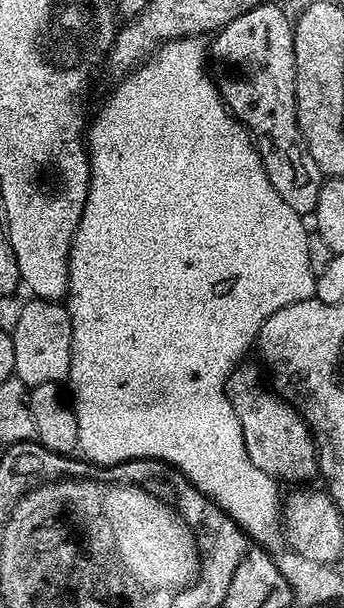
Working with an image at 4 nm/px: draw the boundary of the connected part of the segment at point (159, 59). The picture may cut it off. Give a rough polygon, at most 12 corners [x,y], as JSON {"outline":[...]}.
{"outline":[[201,39],[87,129],[67,382],[247,536],[225,394],[317,278]]}

